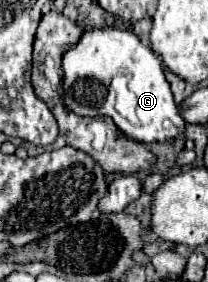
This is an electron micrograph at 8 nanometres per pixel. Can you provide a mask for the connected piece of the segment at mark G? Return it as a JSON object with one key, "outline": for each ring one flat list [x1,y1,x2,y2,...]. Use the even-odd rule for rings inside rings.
{"outline":[[114,26,84,30,80,40,62,54,62,70,62,100,70,112,90,118,108,116,120,132,144,144,174,140,184,134,184,120,164,78,162,62,134,32],[114,78,130,78,128,90,122,94,122,112,116,108,118,92,112,86]]}

